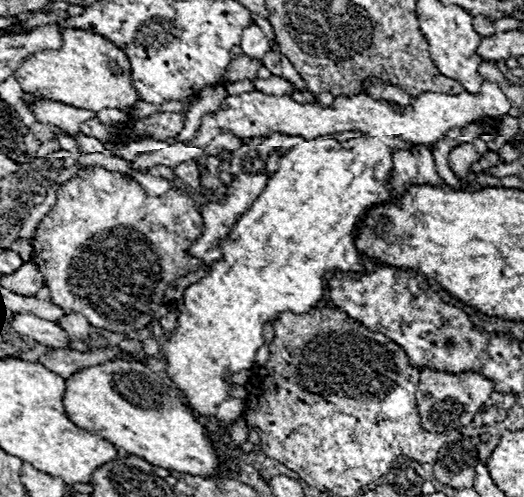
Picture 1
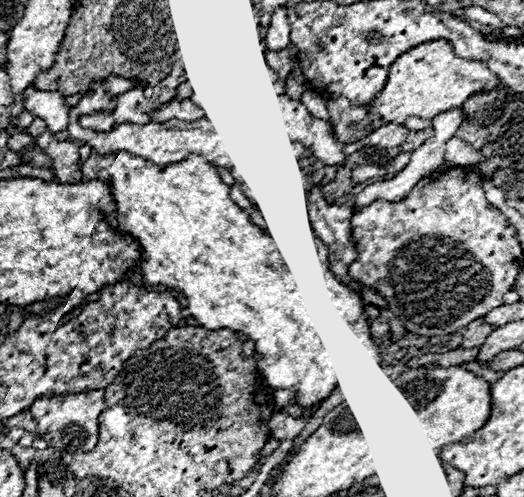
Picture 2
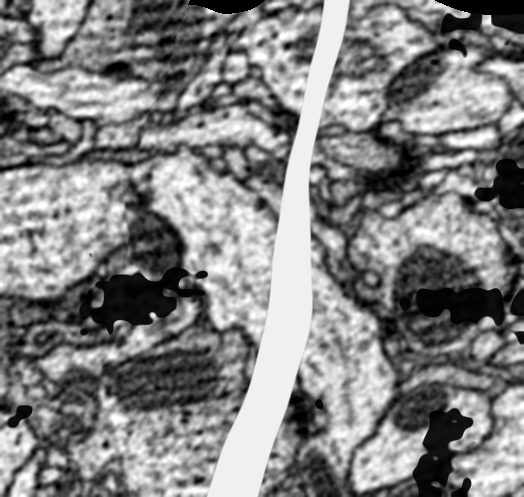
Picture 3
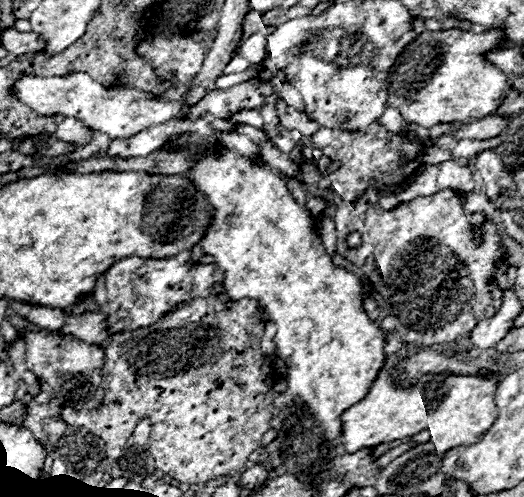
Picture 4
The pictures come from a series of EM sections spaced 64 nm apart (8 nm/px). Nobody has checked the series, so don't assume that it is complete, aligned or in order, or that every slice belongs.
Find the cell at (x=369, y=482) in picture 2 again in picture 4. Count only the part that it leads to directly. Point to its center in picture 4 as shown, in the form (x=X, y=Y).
(x=427, y=469)

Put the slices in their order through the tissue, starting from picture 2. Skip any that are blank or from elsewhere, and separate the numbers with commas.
2, 1, 3, 4

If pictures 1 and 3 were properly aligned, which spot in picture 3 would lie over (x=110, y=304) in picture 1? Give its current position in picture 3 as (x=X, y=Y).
(x=443, y=328)

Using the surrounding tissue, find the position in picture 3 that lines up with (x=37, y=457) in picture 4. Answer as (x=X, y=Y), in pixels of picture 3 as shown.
(x=26, y=447)

